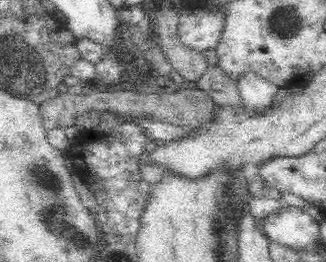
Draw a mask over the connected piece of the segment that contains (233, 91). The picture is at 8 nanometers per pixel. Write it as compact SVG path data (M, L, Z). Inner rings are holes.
M209 65L204 75L193 84L194 87L207 92L216 106L225 105L229 108L238 108L241 98L236 85L222 75L219 67Z

